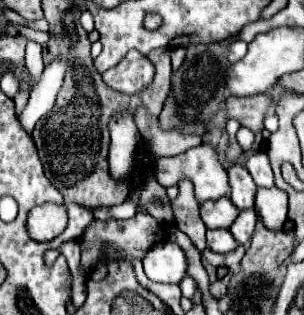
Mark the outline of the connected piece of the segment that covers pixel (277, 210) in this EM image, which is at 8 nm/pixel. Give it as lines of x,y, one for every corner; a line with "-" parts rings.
276,186
274,188
258,188
254,208
266,228
278,230
286,222
286,212
288,212
286,192
282,192

